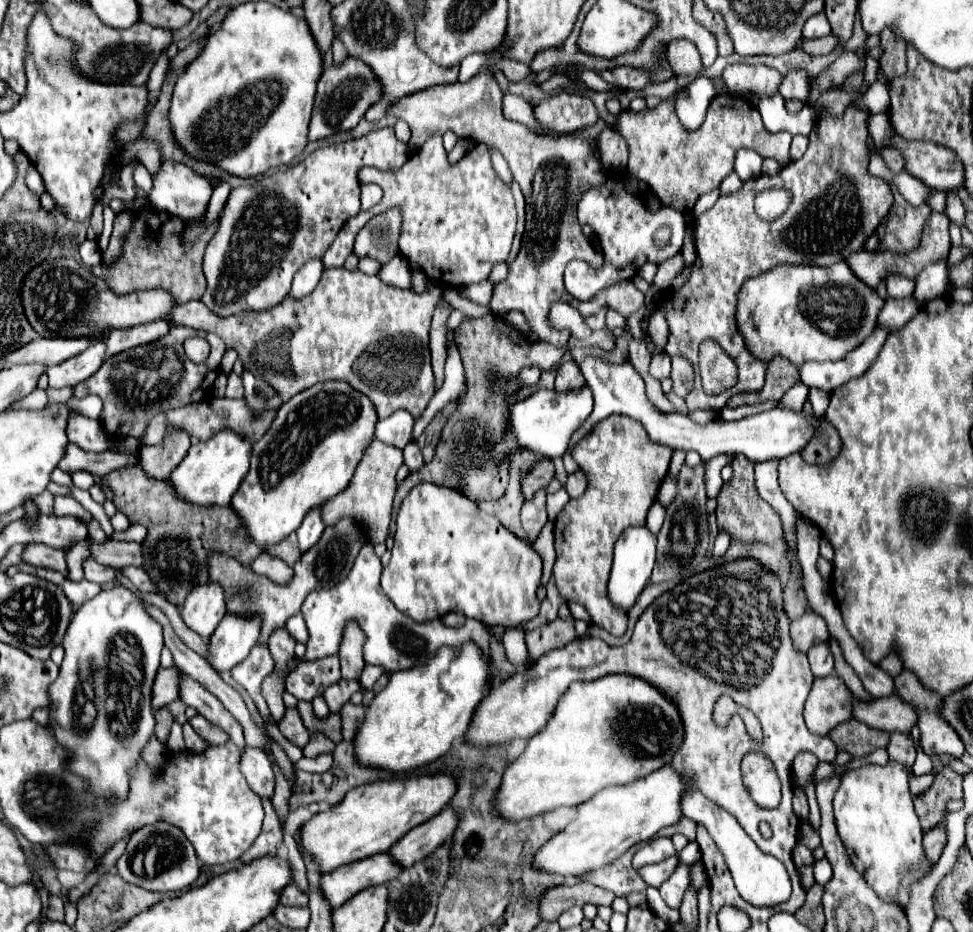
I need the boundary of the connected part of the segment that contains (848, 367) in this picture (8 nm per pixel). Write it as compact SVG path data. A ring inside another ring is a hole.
M878 328L864 340L858 348L848 352L844 360L838 362L806 362L800 366L800 380L810 388L822 388L826 392L832 392L834 388L840 388L848 380L862 376L872 360L878 356L884 340L888 336L888 330Z

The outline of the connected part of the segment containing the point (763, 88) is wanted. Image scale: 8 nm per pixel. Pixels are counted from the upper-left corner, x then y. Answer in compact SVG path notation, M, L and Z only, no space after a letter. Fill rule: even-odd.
M732 64L726 66L722 76L712 78L712 84L716 88L716 94L726 94L728 90L738 96L738 92L756 92L762 96L774 96L780 88L782 74L778 70L768 66L748 66L748 64ZM724 78L724 80L722 80ZM726 82L726 86L724 86ZM728 88L728 90L726 90Z

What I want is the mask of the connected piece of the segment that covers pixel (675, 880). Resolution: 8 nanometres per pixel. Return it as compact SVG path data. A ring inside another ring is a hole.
M678 864L676 872L660 886L660 894L664 898L664 902L670 906L670 908L680 908L682 904L682 896L684 896L684 890L688 886L688 866L686 864Z

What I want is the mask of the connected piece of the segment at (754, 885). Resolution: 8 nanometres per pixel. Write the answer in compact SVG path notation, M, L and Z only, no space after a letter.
M692 788L682 796L682 814L708 828L712 840L716 842L726 860L736 890L744 900L748 900L754 906L772 906L789 899L792 888L785 866L772 855L763 853L730 812L720 810L720 806L716 806L714 802L704 798L696 788Z

